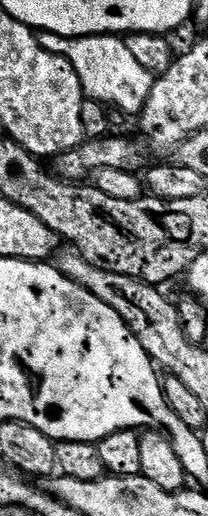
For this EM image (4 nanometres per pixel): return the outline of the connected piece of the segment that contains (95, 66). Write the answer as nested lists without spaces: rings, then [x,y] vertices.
[[[40,32],[40,44],[50,54],[58,54],[74,66],[78,78],[82,82],[82,90],[89,100],[97,100],[99,104],[117,108],[120,112],[132,118],[139,117],[144,109],[150,90],[153,88],[155,77],[139,61],[131,58],[116,60],[116,48],[118,52],[118,40],[111,36],[59,36],[53,32]]]

